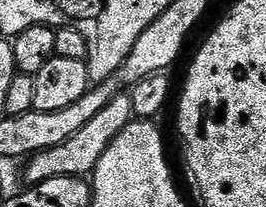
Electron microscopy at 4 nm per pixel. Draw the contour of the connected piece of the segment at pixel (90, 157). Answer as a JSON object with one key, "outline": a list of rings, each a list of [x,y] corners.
{"outline":[[[129,94],[115,95],[112,101],[108,101],[108,105],[104,105],[104,109],[100,109],[100,113],[96,113],[96,117],[92,117],[92,121],[88,121],[88,125],[84,125],[84,129],[80,129],[80,133],[68,137],[64,145],[56,145],[56,149],[44,149],[29,156],[25,164],[26,179],[30,182],[27,184],[37,185],[49,179],[69,175],[93,176],[96,165],[100,165],[100,157],[104,157],[104,149],[108,149],[108,145],[112,145],[112,141],[116,141],[116,137],[120,137],[120,133],[124,133],[124,129],[135,122],[135,119]]]}

